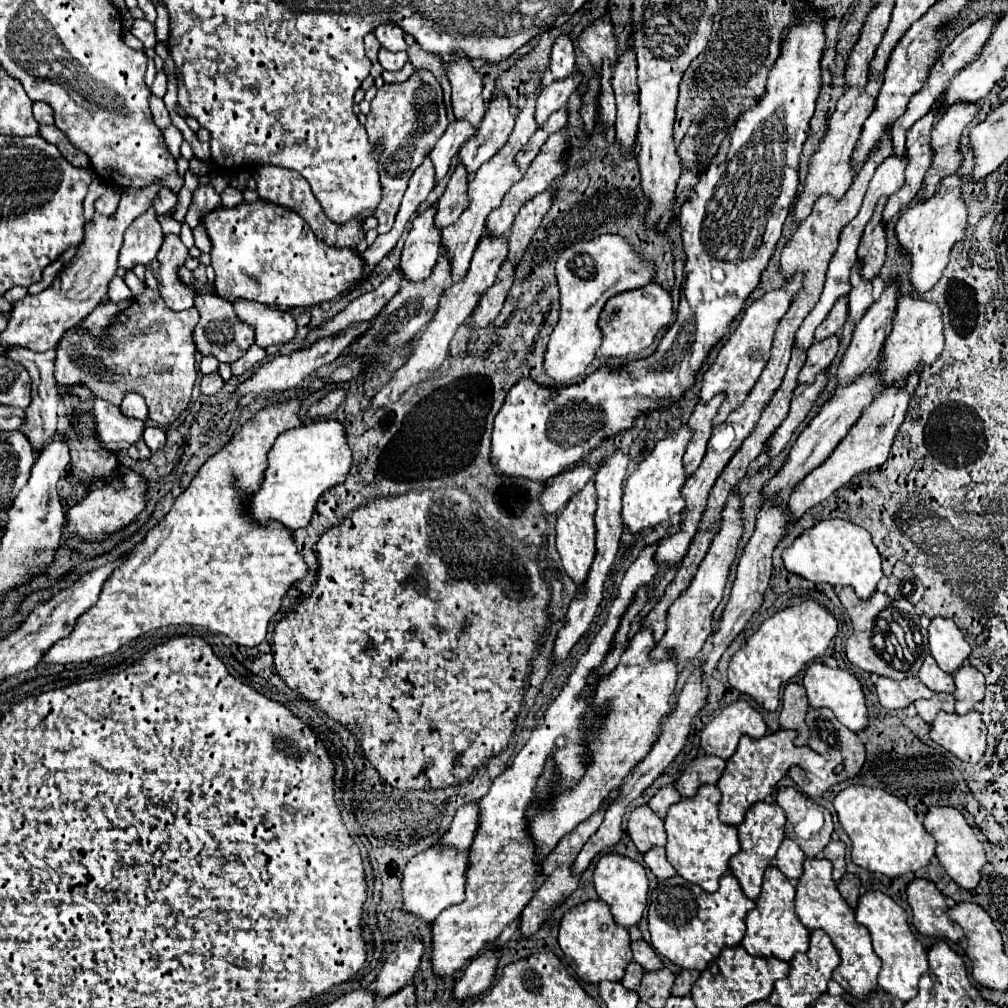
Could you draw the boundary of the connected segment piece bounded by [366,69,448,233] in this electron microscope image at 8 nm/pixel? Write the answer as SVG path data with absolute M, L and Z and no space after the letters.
M416 69L414 75L406 79L406 83L382 85L378 89L376 97L370 103L370 113L366 117L366 129L370 131L368 133L370 139L384 143L384 153L380 157L380 167L378 167L380 183L382 183L382 201L374 211L374 217L378 219L378 227L376 227L378 233L390 231L410 175L430 153L434 143L442 137L446 127L448 127L448 119L442 101L442 87L432 71Z

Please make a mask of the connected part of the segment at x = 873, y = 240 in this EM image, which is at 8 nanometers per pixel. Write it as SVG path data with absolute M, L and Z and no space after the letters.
M886 197L878 201L874 215L866 225L860 247L858 247L858 261L862 263L860 275L866 281L872 281L880 273L884 257L886 257L886 237L884 237L884 223L882 223L884 203L886 203Z

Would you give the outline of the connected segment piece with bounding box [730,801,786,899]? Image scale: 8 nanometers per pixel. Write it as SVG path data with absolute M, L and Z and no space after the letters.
M756 803L748 809L744 821L738 825L738 837L740 837L740 853L730 859L730 871L740 881L742 891L748 899L756 899L762 889L762 875L764 869L772 863L782 839L784 839L784 811L776 803Z

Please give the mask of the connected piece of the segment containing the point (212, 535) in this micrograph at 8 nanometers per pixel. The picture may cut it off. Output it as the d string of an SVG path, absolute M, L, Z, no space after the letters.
M292 399L288 403L262 409L250 423L242 425L240 431L234 433L230 443L200 467L190 487L176 497L170 513L154 529L148 531L148 535L134 549L128 561L120 569L116 569L114 575L104 583L98 603L76 619L72 633L54 643L42 655L42 661L62 665L90 661L114 653L118 647L138 635L168 625L198 625L222 633L244 647L260 645L266 637L270 619L280 609L282 597L296 579L302 579L306 575L308 567L296 551L292 531L288 531L280 523L270 523L266 527L252 523L242 513L242 503L250 493L258 489L266 471L266 453L270 451L276 435L286 429L300 427L298 411L300 401Z

